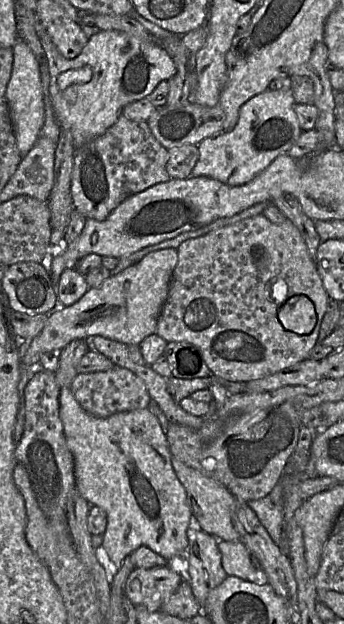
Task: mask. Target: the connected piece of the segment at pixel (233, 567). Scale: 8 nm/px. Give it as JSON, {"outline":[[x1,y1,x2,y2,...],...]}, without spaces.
{"outline":[[219,540,217,546,221,553,221,565,228,576,258,585,267,583,264,571,256,569,251,563,251,553,241,541]]}

